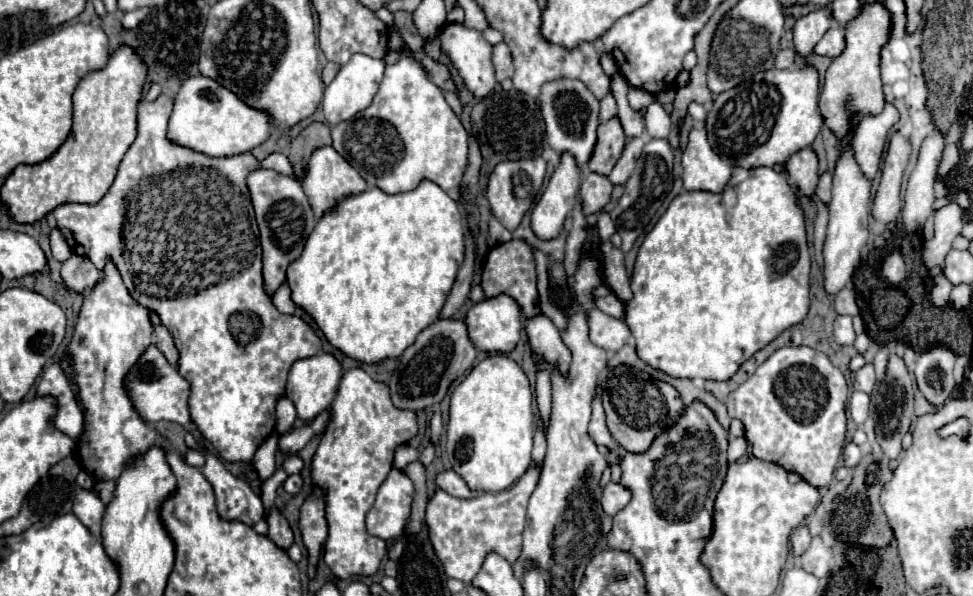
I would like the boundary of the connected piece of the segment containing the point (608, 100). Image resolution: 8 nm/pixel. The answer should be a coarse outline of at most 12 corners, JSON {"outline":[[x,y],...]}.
{"outline":[[606,96],[600,102],[600,122],[616,116],[616,100]]}

